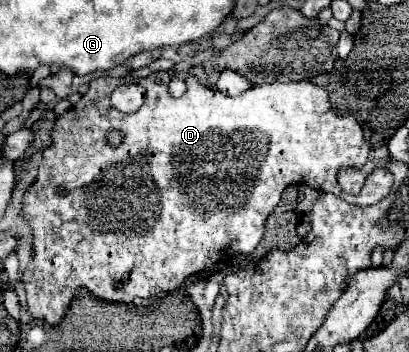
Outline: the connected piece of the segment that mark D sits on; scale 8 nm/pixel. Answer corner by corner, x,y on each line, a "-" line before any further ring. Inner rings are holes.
155,71
143,79
131,79
131,77
97,77
89,83
89,91
79,99
77,105
73,105
67,113
63,113
61,117
55,119
55,127
53,127
53,143
49,149
43,151
43,163
39,167
39,175
37,181
31,185
29,193
25,195
23,201
23,215
25,219
31,223
33,229
33,243
35,243
35,265
27,267
21,273
21,279
25,283
25,291
27,291
27,307
31,311
31,315
35,319
45,319
47,323
57,325
65,311
71,305
73,293
77,289
87,289
89,293
93,293
99,299
105,301
115,301
115,303
129,303
135,297
151,297
157,293
165,293
165,291
175,291
177,287
183,285
183,281
197,273
211,269
215,263
218,264
223,259
229,259
229,255
235,253
251,253
257,243
263,237
265,231
265,221
269,217
269,213
277,207
279,199
281,199
281,189
285,189
291,183
305,183
313,189
319,189
323,193
333,193
341,199
345,199
347,203
355,203
355,205
373,205
383,201
393,187
393,175
386,168
382,167
381,173
371,173
365,181
365,185
361,190
361,197
351,197
347,193
343,193
337,185
337,169
341,165
355,165
361,167
367,159
369,159
369,151
371,145
365,141
363,137
363,129
357,123
357,119
353,119
353,115
339,115
331,109
329,103
329,95
323,87
311,83
311,81
297,81
297,83
271,83
271,85
255,85
249,91
237,95
237,97
227,97
223,93
219,93
217,89
209,89
205,85
201,85
195,77
187,79
187,91
183,97
173,99
167,91
171,77
167,71
-
123,83
137,83
147,91
145,103
139,109
139,113
133,115
123,115
117,109
111,107
109,97
113,93
115,87
123,85
-
119,129
125,133
125,141
119,147
109,147
107,145
107,133

